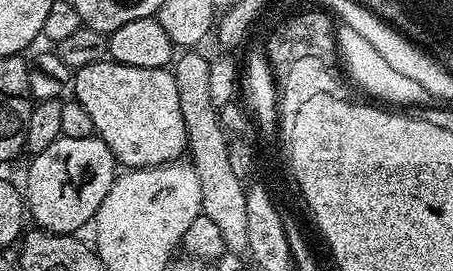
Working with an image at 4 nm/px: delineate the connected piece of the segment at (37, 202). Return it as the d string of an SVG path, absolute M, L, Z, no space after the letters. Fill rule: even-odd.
M59 137L48 148L42 152L38 152L31 156L32 164L28 167L28 191L26 187L26 207L32 215L36 218L35 226L37 228L52 232L54 234L71 235L79 232L79 227L86 228L93 222L96 215L96 210L102 203L102 199L106 197L107 191L110 189L113 181L115 181L118 174L118 160L112 154L112 150L98 137Z

